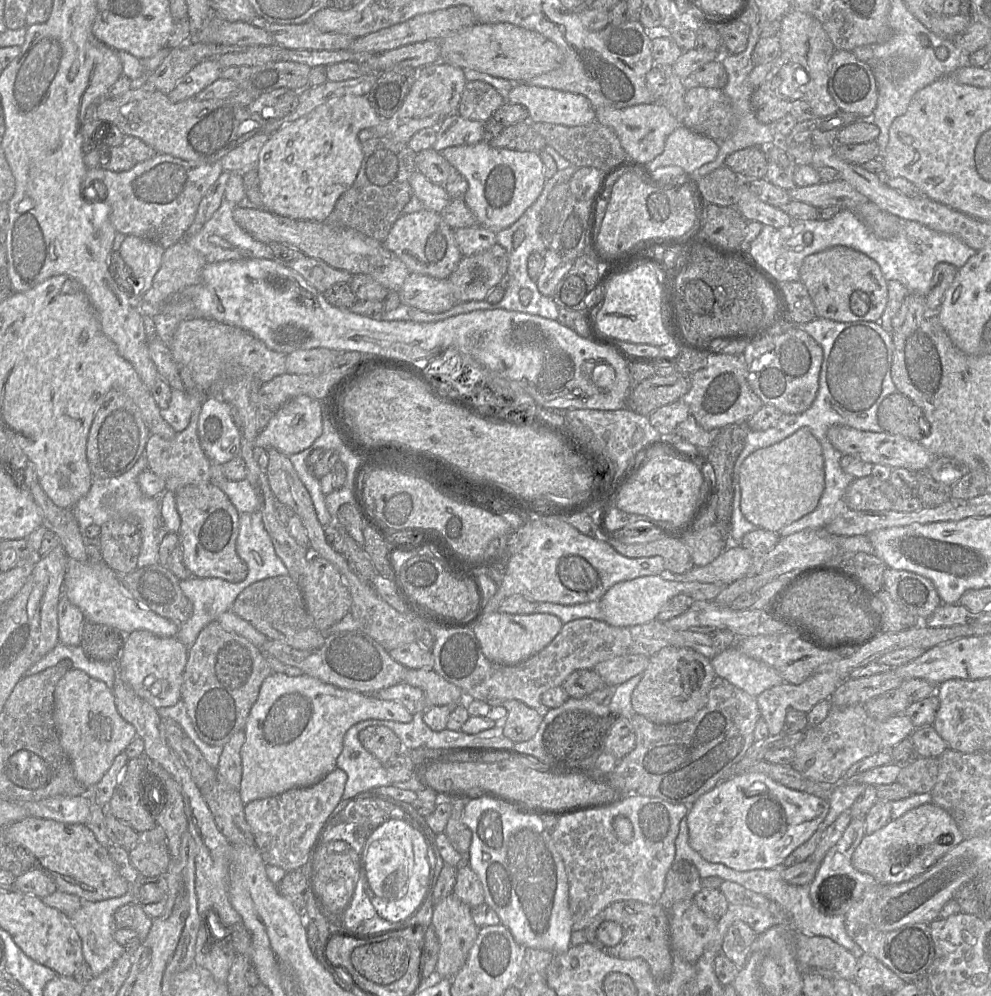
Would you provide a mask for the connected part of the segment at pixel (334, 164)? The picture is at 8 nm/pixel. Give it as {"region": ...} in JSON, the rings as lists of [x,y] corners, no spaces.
{"region":[[[347,95],[320,105],[275,131],[261,148],[256,162],[263,208],[291,219],[325,221],[331,215],[336,201],[351,187],[359,172],[363,159],[360,131],[375,127],[380,119],[366,95]]]}

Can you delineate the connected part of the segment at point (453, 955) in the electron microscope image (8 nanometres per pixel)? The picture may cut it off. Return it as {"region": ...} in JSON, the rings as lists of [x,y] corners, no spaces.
{"region":[[[454,893],[437,903],[434,907],[432,926],[435,929],[440,944],[435,971],[442,979],[451,980],[459,972],[465,964],[469,950],[477,938],[479,928],[473,921],[471,909]]]}

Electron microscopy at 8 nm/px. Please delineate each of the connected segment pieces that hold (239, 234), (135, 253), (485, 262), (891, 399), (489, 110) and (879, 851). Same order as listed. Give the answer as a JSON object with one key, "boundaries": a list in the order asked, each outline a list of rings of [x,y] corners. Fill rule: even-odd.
{"boundaries":[[[[226,200],[203,225],[200,231],[182,241],[200,252],[207,263],[244,260],[249,256],[261,259],[276,259],[267,244],[254,239],[233,219],[237,205]],[[211,236],[218,236],[229,243],[228,248],[210,243]]],[[[133,235],[125,237],[119,253],[131,268],[134,277],[134,296],[142,297],[152,286],[165,249],[159,244]]],[[[498,243],[484,252],[462,256],[448,277],[457,302],[485,300],[508,268],[506,250]]],[[[898,391],[882,400],[877,410],[877,419],[884,431],[917,442],[930,431],[930,425],[922,410]]],[[[468,81],[462,93],[458,114],[465,119],[486,122],[505,102],[492,85],[483,81]]],[[[933,803],[924,804],[891,820],[873,834],[865,834],[852,855],[852,866],[870,874],[881,885],[899,884],[927,871],[963,840],[956,822],[946,810]]]]}

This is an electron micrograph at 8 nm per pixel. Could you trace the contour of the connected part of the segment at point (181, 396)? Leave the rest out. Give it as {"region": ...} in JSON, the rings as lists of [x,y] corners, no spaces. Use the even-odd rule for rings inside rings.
{"region":[[[172,389],[171,400],[166,409],[160,410],[161,416],[176,433],[184,431],[189,423],[193,411],[202,406],[205,399],[196,399],[186,392]]]}

